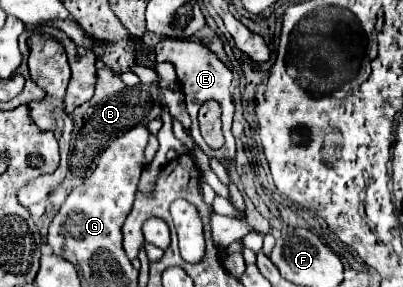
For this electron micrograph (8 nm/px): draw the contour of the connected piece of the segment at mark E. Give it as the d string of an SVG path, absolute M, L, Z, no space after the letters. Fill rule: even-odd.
M163 38L157 46L155 46L155 60L157 62L169 62L175 66L175 74L179 80L179 90L185 96L187 102L187 112L191 116L191 136L195 140L195 144L209 156L209 158L217 158L217 160L231 160L235 158L235 138L231 134L231 120L233 120L233 98L229 92L229 84L231 84L231 72L229 68L217 58L215 52L211 52L203 42L199 40L173 40L173 38ZM205 100L217 100L223 108L223 134L225 134L225 144L219 150L213 150L207 146L207 142L201 138L199 134L199 124L197 124L197 112L199 106Z

